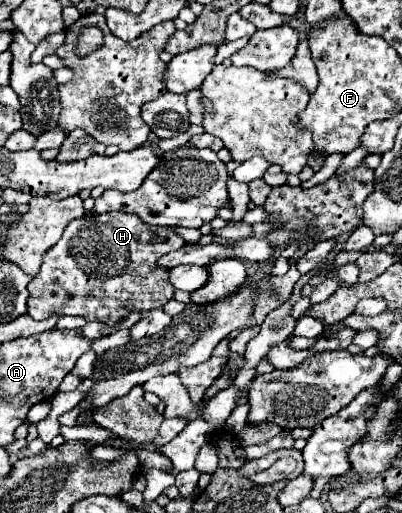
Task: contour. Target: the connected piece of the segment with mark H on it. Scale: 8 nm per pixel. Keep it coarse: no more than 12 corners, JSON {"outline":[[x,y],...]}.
{"outline":[[130,213],[68,223],[28,285],[36,321],[108,325],[172,299],[184,239]]}

